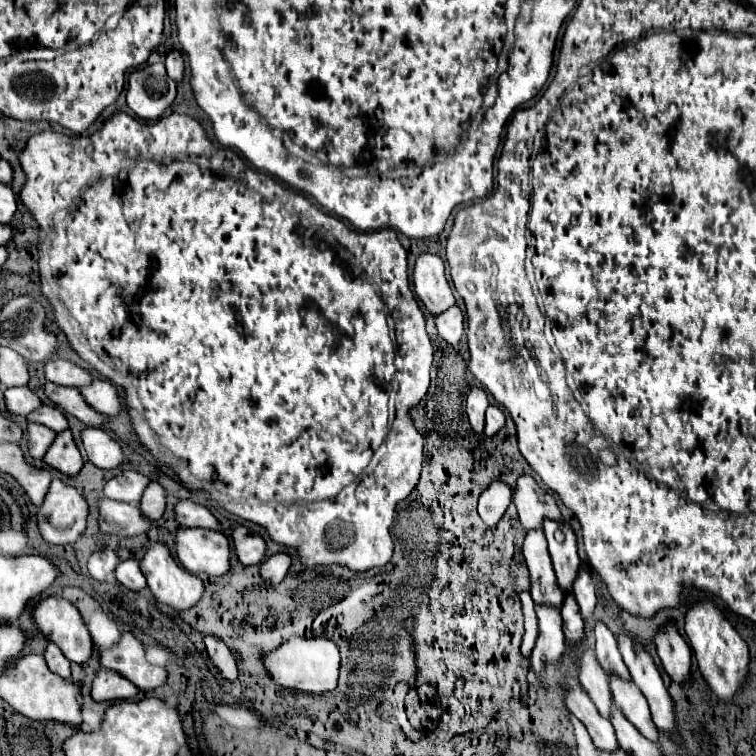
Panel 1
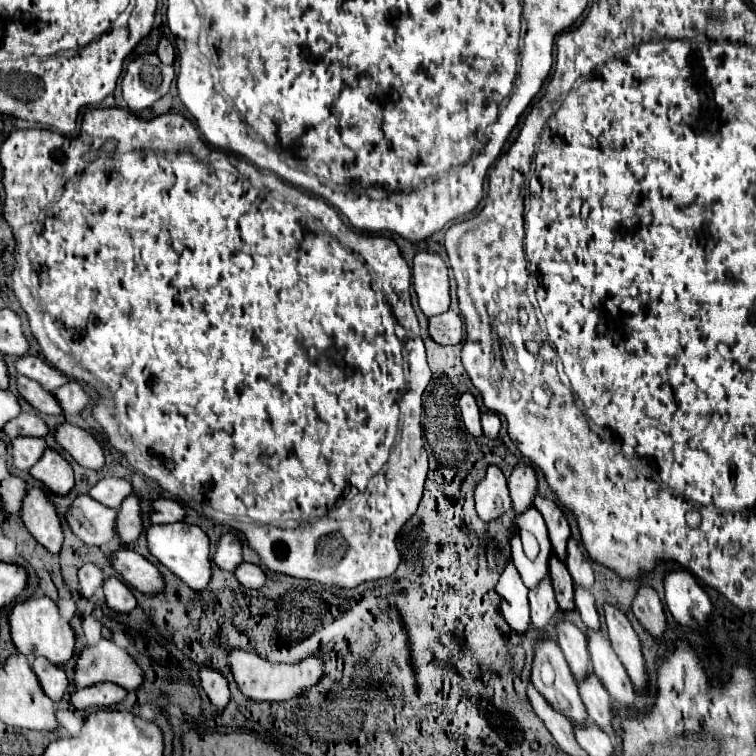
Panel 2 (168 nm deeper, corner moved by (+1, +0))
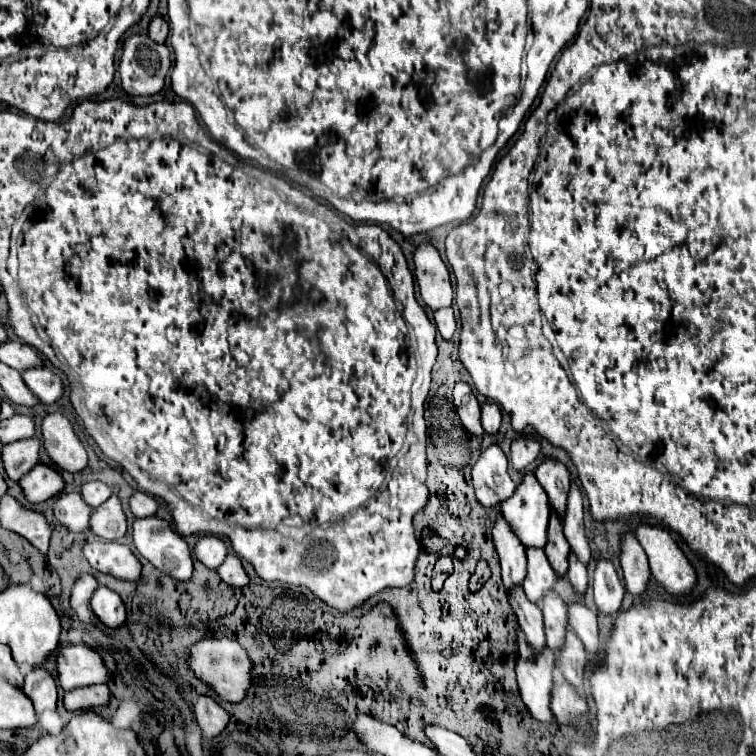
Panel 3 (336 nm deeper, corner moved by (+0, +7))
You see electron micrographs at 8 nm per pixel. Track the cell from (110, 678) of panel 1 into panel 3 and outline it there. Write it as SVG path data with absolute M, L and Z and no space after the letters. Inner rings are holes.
M105 684L85 686L71 692L65 692L63 704L69 712L75 710L93 710L97 706L105 706L109 702L109 688Z

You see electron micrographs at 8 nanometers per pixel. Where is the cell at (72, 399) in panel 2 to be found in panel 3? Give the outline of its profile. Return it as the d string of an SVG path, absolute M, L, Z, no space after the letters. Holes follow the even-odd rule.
M37 366L21 372L21 378L29 392L39 398L43 404L53 404L63 394L63 384L57 374L53 374L47 366Z

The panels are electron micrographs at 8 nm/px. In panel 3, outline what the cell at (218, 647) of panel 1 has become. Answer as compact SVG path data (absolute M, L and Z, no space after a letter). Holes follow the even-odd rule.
M199 696L193 710L201 728L201 736L207 740L219 736L229 722L229 714L223 710L223 706L209 696Z

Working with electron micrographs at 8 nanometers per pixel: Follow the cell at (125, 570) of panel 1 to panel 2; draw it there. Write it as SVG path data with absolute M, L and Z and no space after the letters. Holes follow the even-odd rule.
M106 577L104 595L106 595L108 607L112 607L114 611L120 611L120 613L130 613L138 605L132 589L118 577Z

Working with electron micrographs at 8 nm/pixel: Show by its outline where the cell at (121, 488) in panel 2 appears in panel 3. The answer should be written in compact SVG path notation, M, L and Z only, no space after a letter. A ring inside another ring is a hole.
M87 482L81 486L81 496L87 502L87 506L97 508L111 496L111 488L103 482Z

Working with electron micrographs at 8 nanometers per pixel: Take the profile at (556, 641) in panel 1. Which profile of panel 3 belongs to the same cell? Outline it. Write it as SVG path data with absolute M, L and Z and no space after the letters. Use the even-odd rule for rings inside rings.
M527 548L527 576L523 580L523 588L529 600L537 604L541 596L553 588L555 580L557 580L557 574L545 556L545 550Z

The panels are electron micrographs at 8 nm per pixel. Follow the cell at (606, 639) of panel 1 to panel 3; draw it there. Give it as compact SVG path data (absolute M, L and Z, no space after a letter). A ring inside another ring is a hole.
M571 552L569 554L569 568L567 568L567 576L573 584L573 588L577 592L585 592L587 590L587 568L585 564Z

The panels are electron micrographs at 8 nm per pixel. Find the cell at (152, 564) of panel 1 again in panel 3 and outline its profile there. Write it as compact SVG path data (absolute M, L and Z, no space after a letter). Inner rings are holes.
M93 540L83 546L83 556L97 572L111 574L119 580L137 580L141 576L137 556L123 544Z

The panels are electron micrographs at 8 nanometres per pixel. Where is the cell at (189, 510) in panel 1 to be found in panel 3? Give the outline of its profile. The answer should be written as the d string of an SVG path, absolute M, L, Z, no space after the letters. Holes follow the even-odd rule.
M135 492L129 498L129 508L135 514L135 518L147 518L147 516L153 516L157 512L157 502L149 494Z

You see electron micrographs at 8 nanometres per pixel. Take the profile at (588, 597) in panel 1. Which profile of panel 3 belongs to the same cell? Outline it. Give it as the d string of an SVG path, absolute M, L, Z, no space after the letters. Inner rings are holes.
M571 482L569 494L567 494L567 510L563 514L565 524L565 538L571 544L571 550L577 554L577 558L585 560L585 564L591 558L591 550L585 538L585 526L583 526L583 496L575 482Z

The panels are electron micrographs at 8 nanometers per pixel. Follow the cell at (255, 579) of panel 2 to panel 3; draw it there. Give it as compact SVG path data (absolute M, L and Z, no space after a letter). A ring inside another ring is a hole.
M227 554L223 564L217 568L217 572L219 572L219 578L229 586L243 588L243 586L249 584L249 578L247 578L247 574L243 570L243 564L235 554Z

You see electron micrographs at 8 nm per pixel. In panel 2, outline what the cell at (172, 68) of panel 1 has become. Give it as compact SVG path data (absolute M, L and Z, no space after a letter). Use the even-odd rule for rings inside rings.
M166 37L160 39L160 45L158 45L158 57L160 61L164 61L166 65L174 65L174 47L170 45L170 41Z

